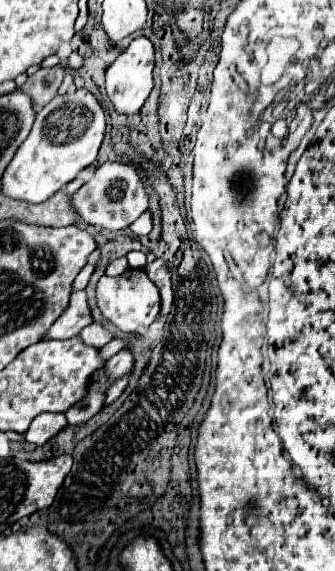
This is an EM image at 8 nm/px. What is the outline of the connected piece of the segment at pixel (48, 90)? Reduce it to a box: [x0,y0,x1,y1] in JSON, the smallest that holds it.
[22,64,66,112]

